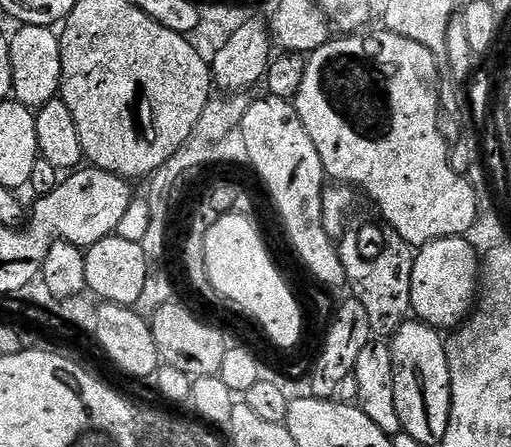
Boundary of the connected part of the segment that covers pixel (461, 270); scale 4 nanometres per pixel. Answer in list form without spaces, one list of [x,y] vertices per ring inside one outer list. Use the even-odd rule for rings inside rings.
[[[456,235],[443,237],[427,244],[416,252],[411,273],[411,301],[413,302],[412,314],[422,323],[438,329],[456,328],[465,322],[474,306],[479,294],[479,251],[469,244],[468,238]]]

